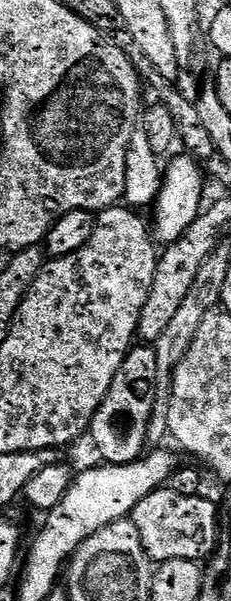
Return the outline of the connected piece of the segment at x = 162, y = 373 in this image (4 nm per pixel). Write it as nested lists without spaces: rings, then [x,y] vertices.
[[[142,342],[131,347],[126,355],[126,361],[122,364],[122,371],[115,378],[109,394],[104,398],[104,402],[98,408],[97,415],[94,416],[92,425],[92,437],[98,443],[98,448],[102,451],[102,460],[108,464],[134,464],[137,460],[143,459],[147,455],[148,447],[146,443],[150,440],[150,427],[154,424],[154,419],[158,416],[158,411],[163,411],[172,389],[172,364],[171,361],[160,358],[157,347],[149,343]]]

